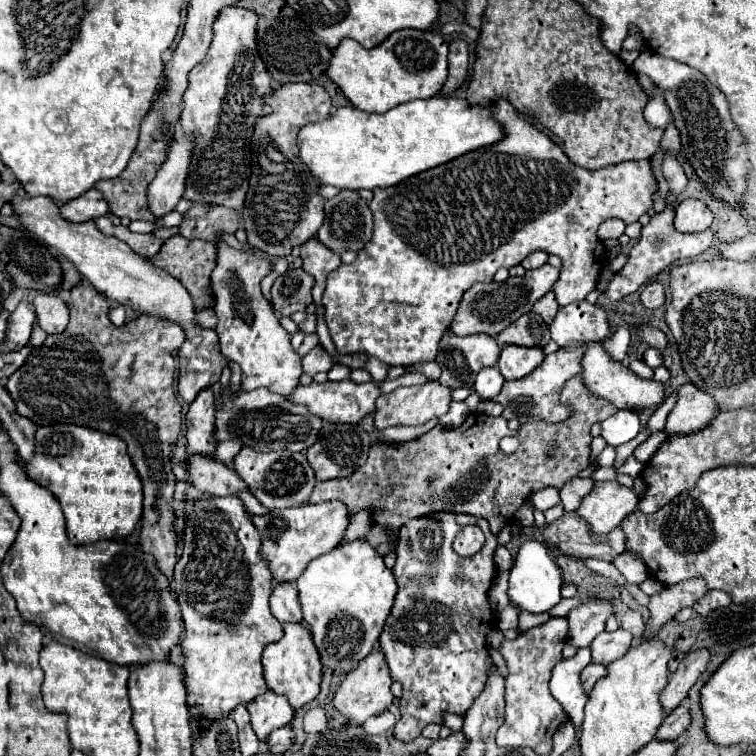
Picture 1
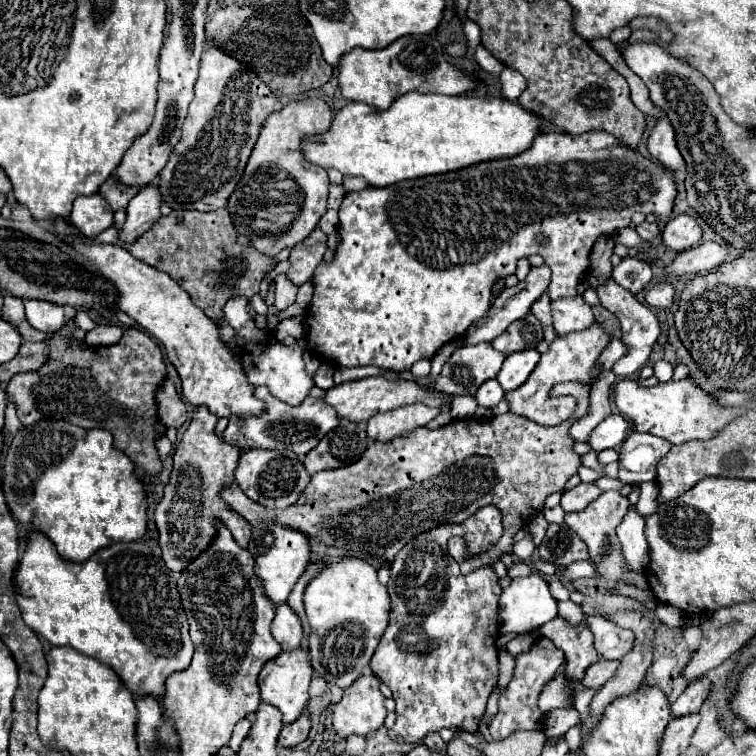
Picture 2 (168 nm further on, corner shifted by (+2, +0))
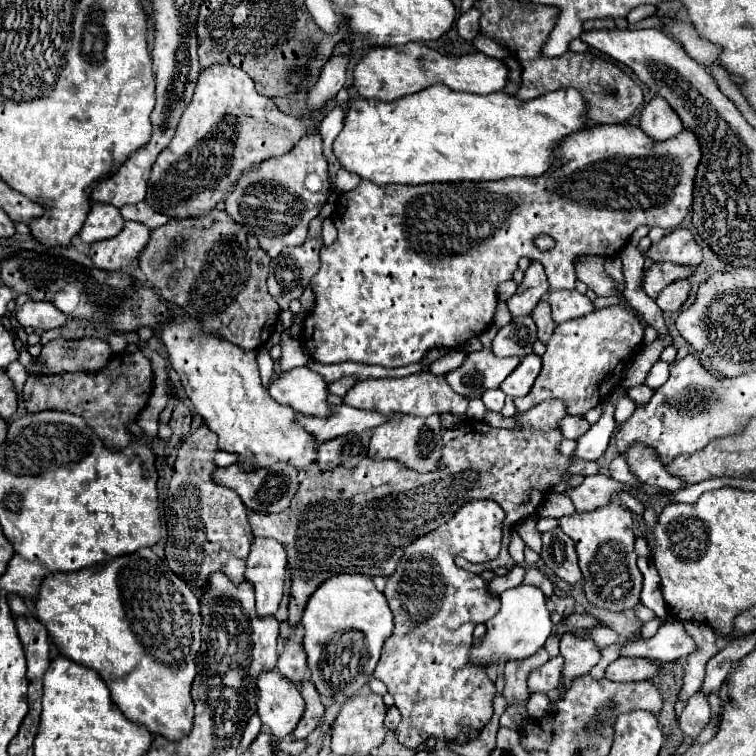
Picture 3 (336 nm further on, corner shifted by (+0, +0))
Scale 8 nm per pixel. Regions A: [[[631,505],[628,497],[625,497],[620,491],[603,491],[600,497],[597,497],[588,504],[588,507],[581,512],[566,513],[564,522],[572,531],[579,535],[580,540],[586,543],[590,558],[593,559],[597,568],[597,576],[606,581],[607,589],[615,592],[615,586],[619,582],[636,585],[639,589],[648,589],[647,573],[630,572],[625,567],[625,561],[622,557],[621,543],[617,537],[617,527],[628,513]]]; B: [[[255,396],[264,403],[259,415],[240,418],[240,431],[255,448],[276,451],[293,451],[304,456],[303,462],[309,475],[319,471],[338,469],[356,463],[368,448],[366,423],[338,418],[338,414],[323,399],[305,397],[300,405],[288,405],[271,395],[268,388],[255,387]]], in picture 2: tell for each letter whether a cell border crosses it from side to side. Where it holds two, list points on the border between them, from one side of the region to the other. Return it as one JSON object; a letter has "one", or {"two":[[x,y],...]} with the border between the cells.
{"A":"one","B":{"two":[[340,419],[323,437],[304,456]]}}

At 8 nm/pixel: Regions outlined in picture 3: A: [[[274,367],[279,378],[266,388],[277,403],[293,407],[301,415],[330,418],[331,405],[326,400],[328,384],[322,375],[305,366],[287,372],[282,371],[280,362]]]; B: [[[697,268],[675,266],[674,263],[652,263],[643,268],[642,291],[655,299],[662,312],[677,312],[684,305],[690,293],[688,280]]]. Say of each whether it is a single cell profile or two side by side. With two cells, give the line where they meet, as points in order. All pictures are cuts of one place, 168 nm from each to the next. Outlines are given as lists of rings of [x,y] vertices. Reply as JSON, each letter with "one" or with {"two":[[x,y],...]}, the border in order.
{"A":"one","B":{"two":[[687,278],[680,278],[670,282],[655,299]]}}

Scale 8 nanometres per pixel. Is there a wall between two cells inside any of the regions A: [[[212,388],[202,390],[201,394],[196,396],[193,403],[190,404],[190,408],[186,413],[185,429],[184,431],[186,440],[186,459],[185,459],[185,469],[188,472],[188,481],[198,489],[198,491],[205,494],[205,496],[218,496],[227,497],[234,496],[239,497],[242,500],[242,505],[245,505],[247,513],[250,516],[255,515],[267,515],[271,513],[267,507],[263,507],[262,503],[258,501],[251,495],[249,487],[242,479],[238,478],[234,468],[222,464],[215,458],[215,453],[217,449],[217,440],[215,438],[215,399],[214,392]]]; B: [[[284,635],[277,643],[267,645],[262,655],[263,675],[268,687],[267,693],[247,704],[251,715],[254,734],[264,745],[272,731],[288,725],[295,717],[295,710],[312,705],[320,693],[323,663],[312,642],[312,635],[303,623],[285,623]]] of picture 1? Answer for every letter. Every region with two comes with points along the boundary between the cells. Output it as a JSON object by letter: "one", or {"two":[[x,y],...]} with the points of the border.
{"A":{"two":[[214,458],[202,454],[194,454],[185,461]]},"B":{"two":[[268,690],[281,694],[294,710]]}}

